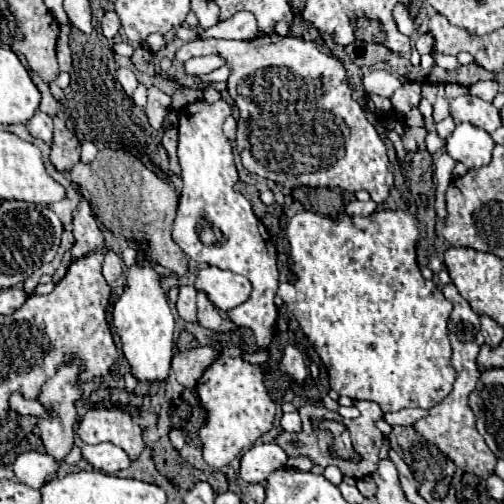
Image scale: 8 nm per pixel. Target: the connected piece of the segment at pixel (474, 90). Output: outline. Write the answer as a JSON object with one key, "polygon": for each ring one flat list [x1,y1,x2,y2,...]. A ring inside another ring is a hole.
{"polygon":[[495,80,478,81,469,87,471,96,479,96,481,100,491,102,497,94,497,82]]}

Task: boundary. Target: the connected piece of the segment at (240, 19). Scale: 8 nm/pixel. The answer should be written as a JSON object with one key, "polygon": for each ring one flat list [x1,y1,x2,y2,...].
{"polygon":[[237,12,225,22,217,22,213,28,203,30,199,38,227,38,227,40,253,40,259,36,257,20,249,12]]}

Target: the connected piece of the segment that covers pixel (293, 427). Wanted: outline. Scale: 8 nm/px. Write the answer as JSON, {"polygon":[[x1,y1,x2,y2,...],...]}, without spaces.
{"polygon":[[293,412,293,414,283,414,283,416,281,416,281,426,283,426,283,430,287,430,287,432,299,432,299,430,301,430,301,418,299,418,299,414,297,414,297,412]]}

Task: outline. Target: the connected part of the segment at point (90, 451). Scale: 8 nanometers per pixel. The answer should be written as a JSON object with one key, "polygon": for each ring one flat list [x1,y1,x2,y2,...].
{"polygon":[[77,440,77,444,81,446,85,460,89,464,93,464,93,468,97,468,105,474,115,474,115,472,125,470,125,468,131,466,131,460,125,454,125,450,121,450,119,446,115,446,111,442,91,446,91,444,83,444,81,440]]}

